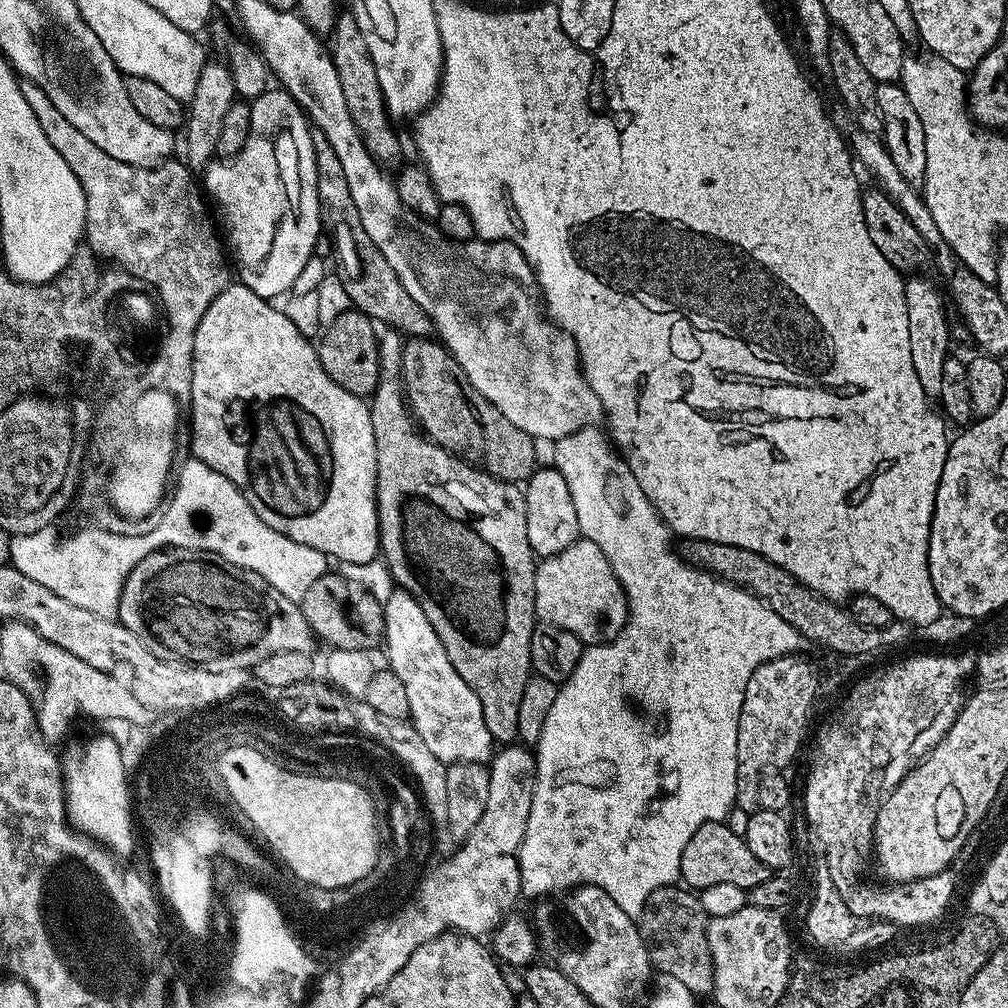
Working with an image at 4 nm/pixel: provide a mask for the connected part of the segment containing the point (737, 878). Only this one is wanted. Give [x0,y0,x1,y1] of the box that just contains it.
[680,823,770,890]

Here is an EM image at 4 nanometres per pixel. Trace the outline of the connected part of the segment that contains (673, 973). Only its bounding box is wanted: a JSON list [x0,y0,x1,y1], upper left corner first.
[638,886,715,998]

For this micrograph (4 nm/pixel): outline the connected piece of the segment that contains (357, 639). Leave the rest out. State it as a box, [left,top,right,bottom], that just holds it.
[299,572,383,651]

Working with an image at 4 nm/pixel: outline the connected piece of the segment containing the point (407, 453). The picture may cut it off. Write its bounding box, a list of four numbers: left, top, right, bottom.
[370,327,538,746]

